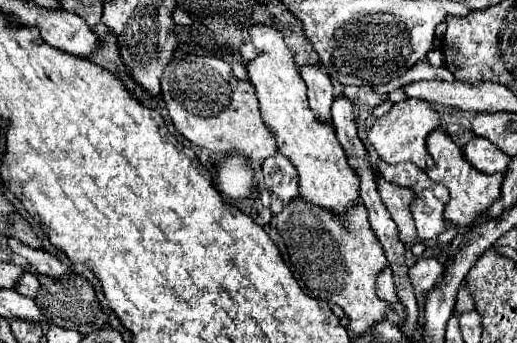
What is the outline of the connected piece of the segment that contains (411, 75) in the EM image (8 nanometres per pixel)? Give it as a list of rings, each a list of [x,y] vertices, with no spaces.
[[[422,58],[404,76],[391,80],[388,84],[375,86],[373,90],[379,95],[389,94],[396,88],[412,82],[412,80],[454,80],[454,78],[448,76],[446,68],[436,68],[428,62],[428,58]]]

